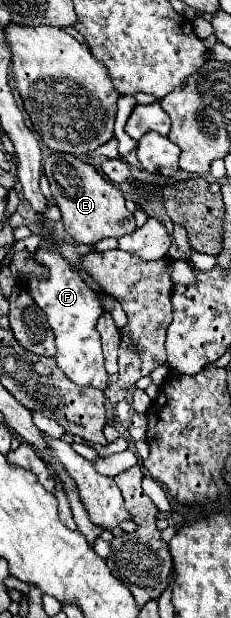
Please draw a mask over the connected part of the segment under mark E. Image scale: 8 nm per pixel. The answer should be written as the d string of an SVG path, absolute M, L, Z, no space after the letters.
M53 153L43 163L43 173L51 183L51 193L63 215L65 231L83 245L95 245L105 237L123 237L135 231L135 217L125 207L123 191L107 181L93 165L77 159L69 153Z

